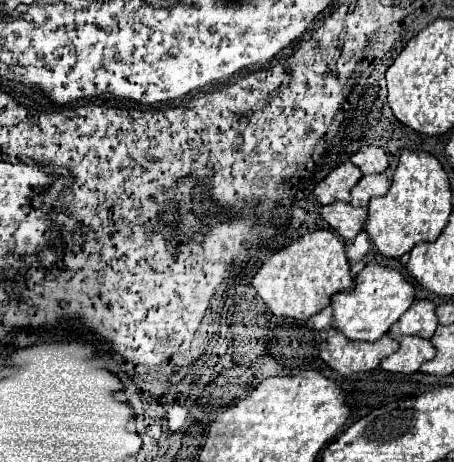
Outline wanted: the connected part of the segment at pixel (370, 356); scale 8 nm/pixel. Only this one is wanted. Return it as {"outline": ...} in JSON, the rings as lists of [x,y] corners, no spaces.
{"outline":[[[335,331],[333,335],[327,335],[327,339],[321,343],[321,357],[323,361],[341,373],[343,377],[349,377],[357,371],[371,371],[379,365],[383,357],[389,357],[399,347],[399,341],[393,339],[389,333],[381,339],[367,343],[367,341],[351,341],[341,331]]]}

